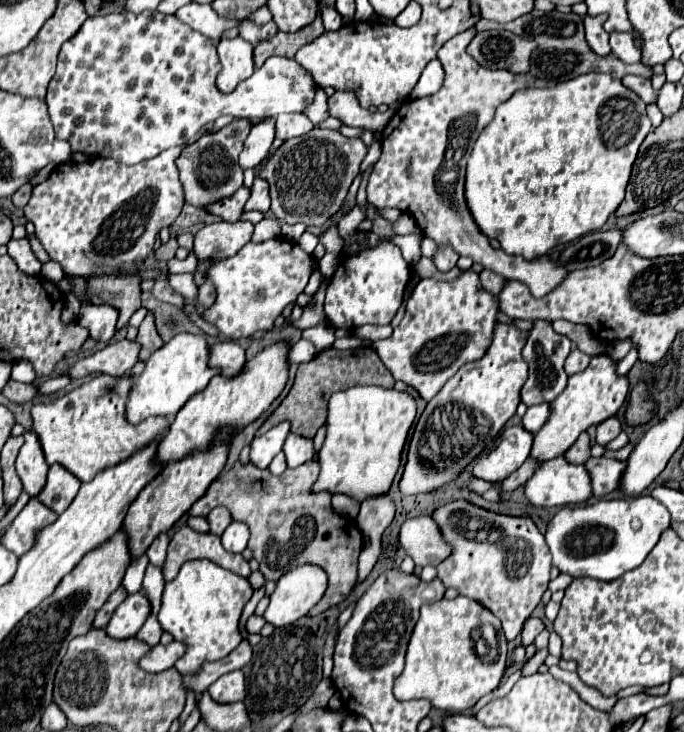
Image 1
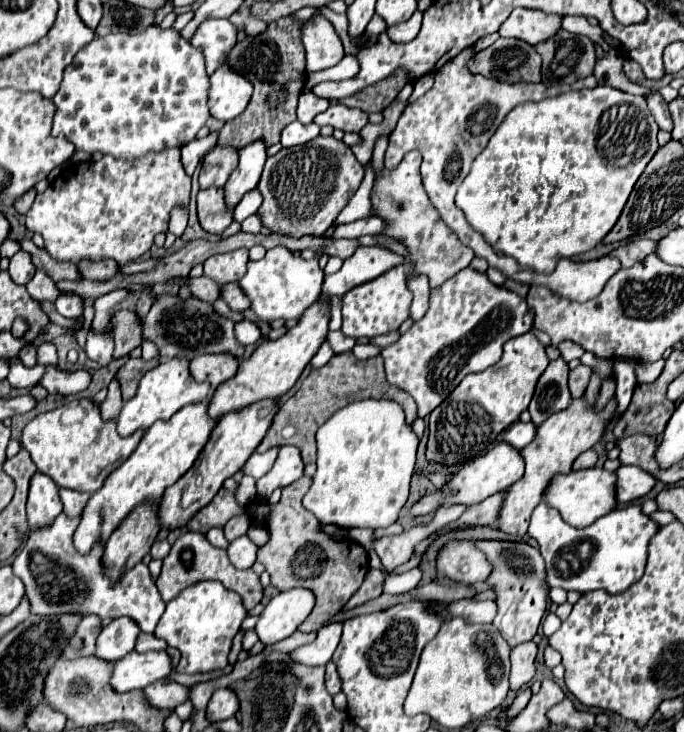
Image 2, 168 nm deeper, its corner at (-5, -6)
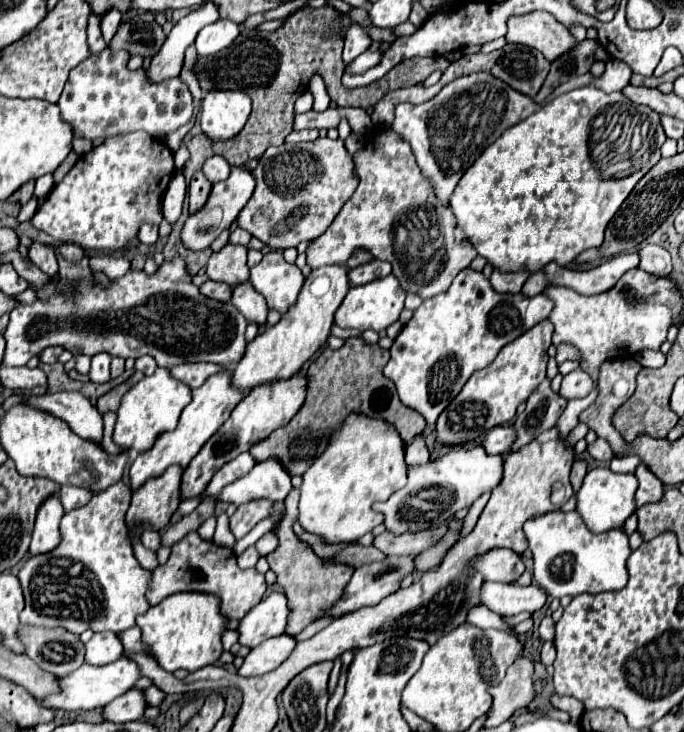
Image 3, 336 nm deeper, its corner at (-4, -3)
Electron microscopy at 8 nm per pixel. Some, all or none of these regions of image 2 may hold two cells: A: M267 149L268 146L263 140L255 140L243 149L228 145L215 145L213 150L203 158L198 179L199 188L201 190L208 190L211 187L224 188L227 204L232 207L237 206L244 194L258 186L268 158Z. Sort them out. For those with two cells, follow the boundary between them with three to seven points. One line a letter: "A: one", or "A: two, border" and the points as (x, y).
A: two, border (240, 149), (237, 164), (227, 178), (224, 187)

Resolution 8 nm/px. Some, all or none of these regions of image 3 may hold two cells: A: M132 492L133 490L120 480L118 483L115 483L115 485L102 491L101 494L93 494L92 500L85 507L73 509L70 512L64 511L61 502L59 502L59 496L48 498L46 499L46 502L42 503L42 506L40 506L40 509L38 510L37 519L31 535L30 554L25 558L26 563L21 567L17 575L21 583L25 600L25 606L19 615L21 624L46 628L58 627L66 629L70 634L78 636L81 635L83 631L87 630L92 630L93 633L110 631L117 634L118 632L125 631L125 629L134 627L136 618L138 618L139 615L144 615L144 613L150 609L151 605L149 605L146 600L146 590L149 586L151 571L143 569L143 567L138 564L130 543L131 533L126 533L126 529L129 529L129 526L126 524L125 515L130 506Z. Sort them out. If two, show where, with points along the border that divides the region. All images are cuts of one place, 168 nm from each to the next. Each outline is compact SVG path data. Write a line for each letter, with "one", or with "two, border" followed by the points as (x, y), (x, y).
A: two, border (65, 512), (60, 520), (60, 542), (48, 553), (29, 556)

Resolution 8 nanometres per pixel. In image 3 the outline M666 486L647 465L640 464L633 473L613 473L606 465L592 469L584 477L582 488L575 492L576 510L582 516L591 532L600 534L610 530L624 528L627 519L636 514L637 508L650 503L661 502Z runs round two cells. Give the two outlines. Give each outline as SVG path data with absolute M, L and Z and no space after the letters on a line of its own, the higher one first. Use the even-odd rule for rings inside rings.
M606 465L592 469L584 477L582 488L575 492L577 499L576 510L582 516L591 532L600 534L610 530L624 528L627 519L636 514L637 504L635 500L638 489L638 478L633 473L613 473Z
M640 464L636 468L635 477L638 478L639 486L636 490L635 500L637 508L650 503L661 502L665 495L666 486L658 479L647 465Z

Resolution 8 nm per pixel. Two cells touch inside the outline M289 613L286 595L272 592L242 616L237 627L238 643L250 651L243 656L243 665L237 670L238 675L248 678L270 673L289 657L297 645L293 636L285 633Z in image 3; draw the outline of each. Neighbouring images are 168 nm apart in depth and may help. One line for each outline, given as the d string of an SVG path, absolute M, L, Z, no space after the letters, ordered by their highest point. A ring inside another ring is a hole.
M272 592L263 597L246 615L237 629L238 643L252 650L266 639L285 633L290 609L284 593Z
M283 633L278 637L266 639L243 656L243 665L237 670L242 677L255 677L270 673L292 653L297 641Z

